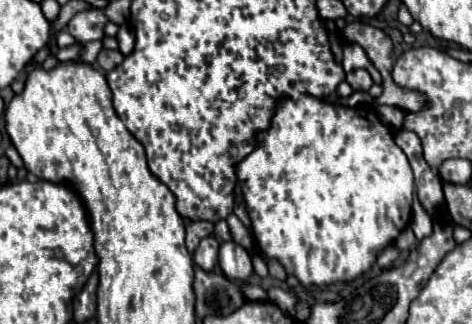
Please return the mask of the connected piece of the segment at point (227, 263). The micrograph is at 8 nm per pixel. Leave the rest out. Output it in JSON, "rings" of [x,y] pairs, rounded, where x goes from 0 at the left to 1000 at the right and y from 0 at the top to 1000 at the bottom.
{"rings":[[[485,744],[485,750],[468,750],[464,762],[464,818],[472,830],[472,843],[485,861],[511,861],[519,867],[532,843],[536,843],[536,815],[530,781]]]}

